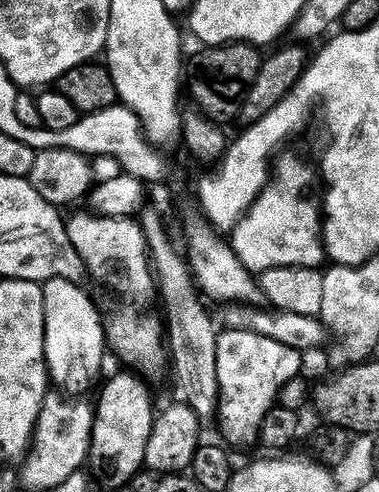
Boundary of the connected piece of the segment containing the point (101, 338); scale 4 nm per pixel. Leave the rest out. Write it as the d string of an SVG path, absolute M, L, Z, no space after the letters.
M60 274L41 284L45 365L49 368L50 381L62 393L85 394L93 379L100 374L101 363L107 357L105 325L102 313L97 313L92 298L66 276Z

